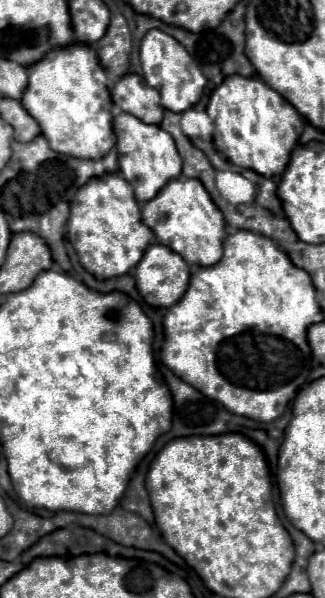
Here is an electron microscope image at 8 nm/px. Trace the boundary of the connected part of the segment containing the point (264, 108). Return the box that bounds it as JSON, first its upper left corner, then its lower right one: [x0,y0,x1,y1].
[206,75,304,177]

